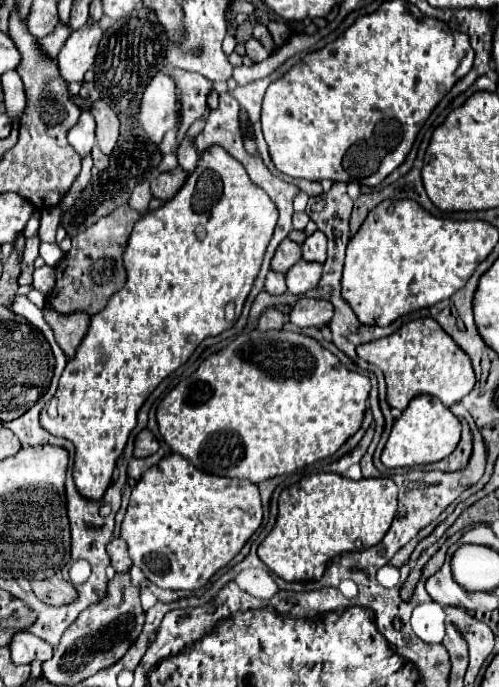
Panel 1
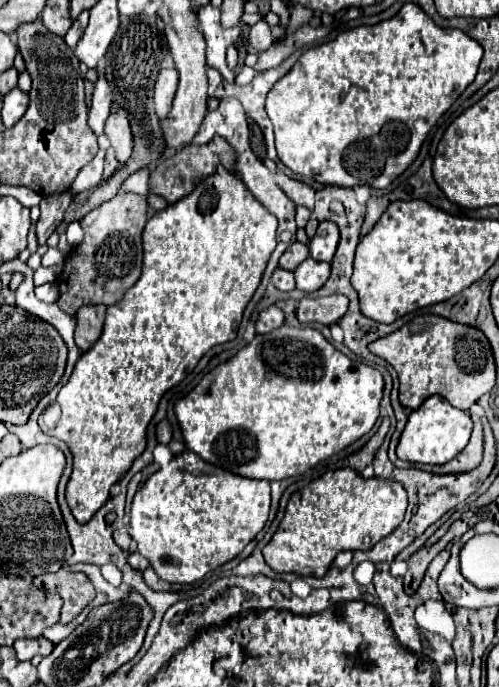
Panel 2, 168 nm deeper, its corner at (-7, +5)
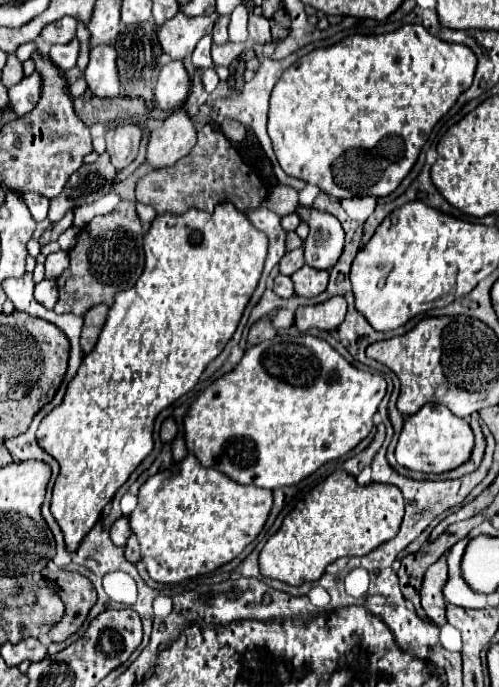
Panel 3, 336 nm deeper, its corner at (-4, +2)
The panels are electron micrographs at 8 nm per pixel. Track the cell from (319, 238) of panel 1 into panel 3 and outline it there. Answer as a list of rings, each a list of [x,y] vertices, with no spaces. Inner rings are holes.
[[[297,205],[295,213],[301,221],[309,225],[309,235],[305,239],[305,263],[315,269],[331,269],[341,257],[345,233],[341,223],[325,211],[307,209]]]

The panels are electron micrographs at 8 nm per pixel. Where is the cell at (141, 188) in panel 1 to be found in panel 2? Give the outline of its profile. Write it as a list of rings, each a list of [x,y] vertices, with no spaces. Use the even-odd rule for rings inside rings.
[[[142,168],[138,172],[134,172],[124,184],[122,184],[122,192],[136,192],[140,196],[148,196],[150,188],[148,188],[148,178],[150,178],[150,170]]]

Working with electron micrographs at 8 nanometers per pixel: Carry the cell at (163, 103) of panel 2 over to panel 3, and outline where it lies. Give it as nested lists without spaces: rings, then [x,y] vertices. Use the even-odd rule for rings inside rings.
[[[169,61],[161,67],[155,83],[155,105],[163,111],[173,111],[189,95],[191,79],[183,61]]]

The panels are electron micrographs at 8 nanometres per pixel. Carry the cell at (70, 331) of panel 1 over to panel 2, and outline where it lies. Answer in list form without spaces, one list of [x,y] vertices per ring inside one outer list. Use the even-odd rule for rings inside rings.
[[[102,304],[100,306],[84,306],[76,312],[74,340],[82,352],[86,352],[100,338],[104,314],[106,314],[106,306],[102,306]]]

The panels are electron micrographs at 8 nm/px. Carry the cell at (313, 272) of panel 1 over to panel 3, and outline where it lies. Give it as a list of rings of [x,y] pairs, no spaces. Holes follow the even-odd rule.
[[[303,265],[299,271],[291,275],[291,279],[295,283],[295,293],[299,297],[317,297],[319,293],[327,289],[329,271],[321,271],[321,269]]]

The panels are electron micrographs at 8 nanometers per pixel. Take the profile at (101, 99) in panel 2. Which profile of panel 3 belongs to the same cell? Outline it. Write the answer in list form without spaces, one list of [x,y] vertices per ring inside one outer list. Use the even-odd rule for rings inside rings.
[[[97,45],[91,49],[89,65],[85,69],[85,79],[89,89],[97,97],[119,95],[117,51],[113,45]]]

